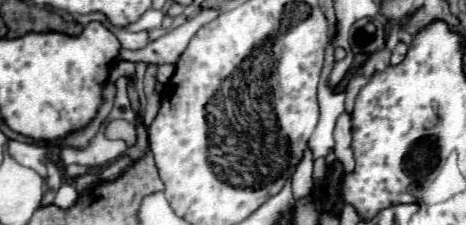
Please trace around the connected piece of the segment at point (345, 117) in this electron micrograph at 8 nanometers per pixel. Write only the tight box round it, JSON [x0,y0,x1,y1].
[333,112,355,172]

